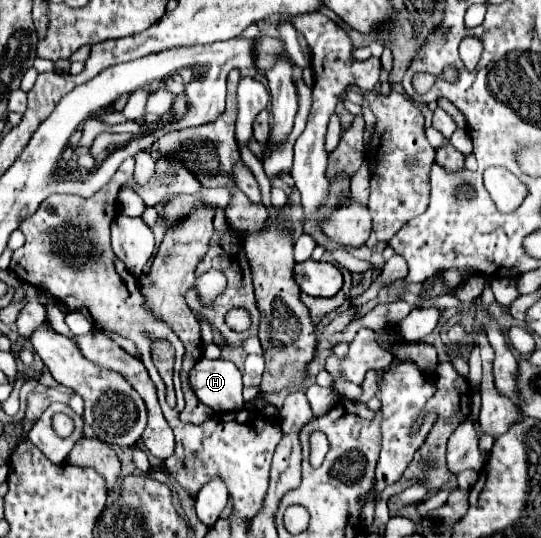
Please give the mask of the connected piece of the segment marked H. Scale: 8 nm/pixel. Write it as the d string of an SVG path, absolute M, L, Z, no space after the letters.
M201 358L199 364L195 364L193 370L189 372L189 380L191 380L191 388L197 394L197 398L209 408L213 408L215 412L237 412L239 408L245 406L245 400L241 396L241 390L243 390L241 372L233 362L227 362L223 358L219 360Z

